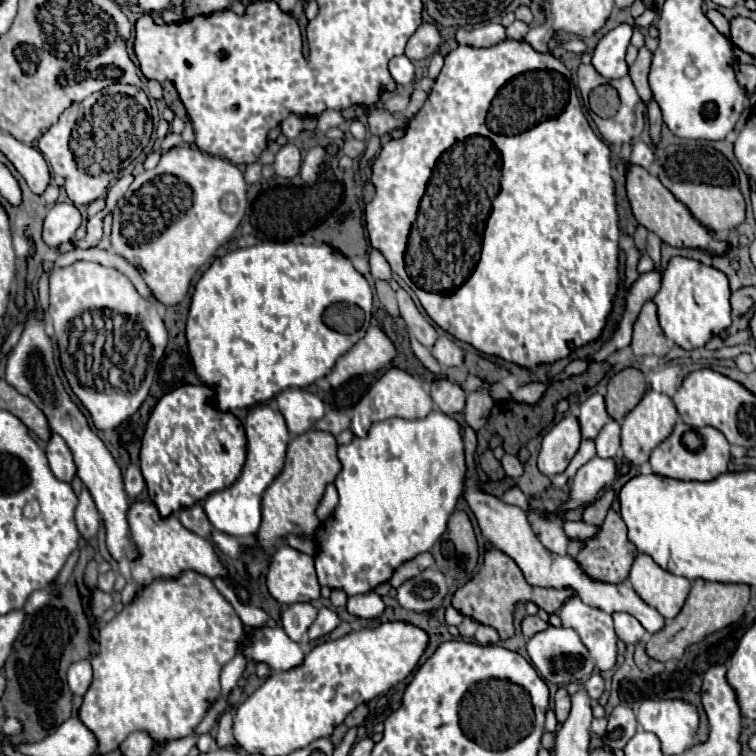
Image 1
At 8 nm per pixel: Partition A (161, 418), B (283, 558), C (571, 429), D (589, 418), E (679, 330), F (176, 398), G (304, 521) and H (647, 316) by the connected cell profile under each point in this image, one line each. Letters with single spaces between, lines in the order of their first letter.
A F
B
C
D
E
G
H

